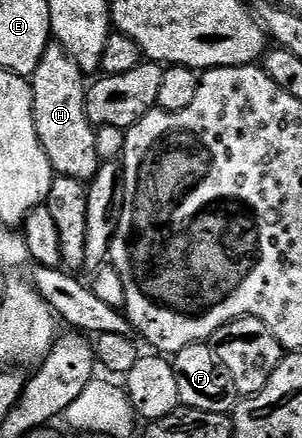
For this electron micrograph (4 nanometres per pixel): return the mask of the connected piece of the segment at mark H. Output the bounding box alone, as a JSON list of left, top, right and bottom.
[30,43,102,183]

